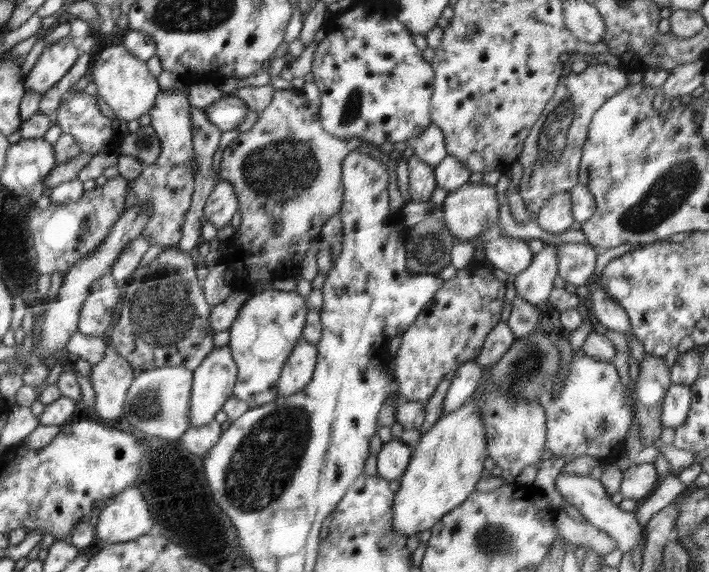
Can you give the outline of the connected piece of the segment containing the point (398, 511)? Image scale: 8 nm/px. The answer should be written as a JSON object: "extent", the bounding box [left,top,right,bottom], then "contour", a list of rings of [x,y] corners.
{"extent":[391,390,488,537],"contour":[[[476,390],[458,410],[442,415],[432,429],[421,435],[416,448],[411,451],[410,462],[401,476],[392,505],[391,523],[398,534],[409,537],[431,529],[476,491],[484,460],[488,458],[484,423],[477,408],[480,393]]]}

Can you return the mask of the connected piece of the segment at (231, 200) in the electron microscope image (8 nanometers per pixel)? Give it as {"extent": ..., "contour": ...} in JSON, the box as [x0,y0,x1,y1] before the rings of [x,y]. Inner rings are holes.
{"extent":[203,179,238,229],"contour":[[[219,179],[214,185],[203,208],[203,220],[211,222],[216,229],[230,224],[232,216],[238,209],[238,199],[234,187]]]}

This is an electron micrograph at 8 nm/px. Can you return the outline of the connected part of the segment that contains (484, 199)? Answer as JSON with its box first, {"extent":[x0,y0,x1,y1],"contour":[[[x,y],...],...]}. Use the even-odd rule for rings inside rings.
{"extent":[442,182,501,241],"contour":[[[484,182],[466,183],[456,190],[447,191],[447,197],[442,208],[442,219],[446,229],[452,237],[457,237],[460,240],[471,241],[480,232],[484,232],[486,228],[490,228],[494,223],[501,222],[496,186]]]}

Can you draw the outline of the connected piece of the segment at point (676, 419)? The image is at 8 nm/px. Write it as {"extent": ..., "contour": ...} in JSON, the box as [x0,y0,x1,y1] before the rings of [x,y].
{"extent":[661,385,691,429],"contour":[[[670,385],[661,400],[661,423],[663,427],[675,429],[686,420],[691,405],[691,390],[686,385]]]}

